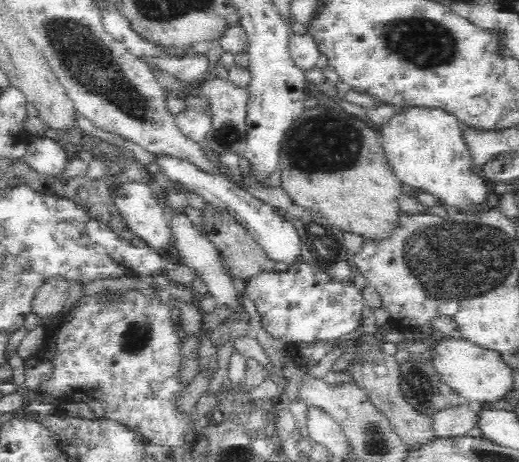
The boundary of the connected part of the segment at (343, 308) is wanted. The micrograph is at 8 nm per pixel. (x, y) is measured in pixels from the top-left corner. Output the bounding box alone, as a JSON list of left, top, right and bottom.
[246,262,362,346]

